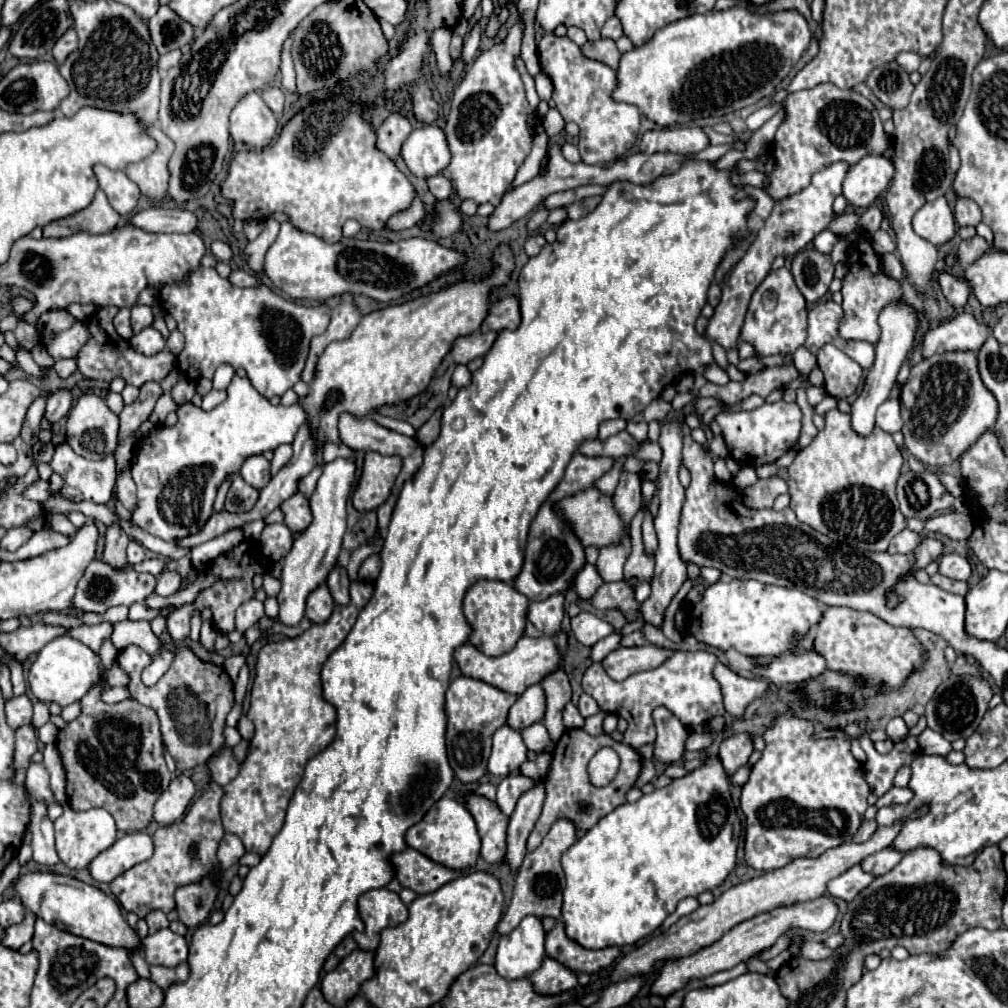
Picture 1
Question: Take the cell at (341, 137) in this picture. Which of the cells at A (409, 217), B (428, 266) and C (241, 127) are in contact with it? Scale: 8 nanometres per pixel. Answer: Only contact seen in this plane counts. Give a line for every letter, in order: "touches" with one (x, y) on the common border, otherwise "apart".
A: touches (399, 211)
B: touches (313, 234)
C: touches (261, 147)

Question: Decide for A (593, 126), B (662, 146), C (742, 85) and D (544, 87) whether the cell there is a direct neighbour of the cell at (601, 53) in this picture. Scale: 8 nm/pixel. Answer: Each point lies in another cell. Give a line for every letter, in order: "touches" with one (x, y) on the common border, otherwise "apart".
A: touches (596, 60)
B: apart
C: touches (619, 61)
D: apart

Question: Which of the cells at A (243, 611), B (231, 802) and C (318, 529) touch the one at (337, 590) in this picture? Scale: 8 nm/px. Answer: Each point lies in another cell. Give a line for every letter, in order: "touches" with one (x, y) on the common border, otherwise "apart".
A: apart
B: touches (348, 595)
C: touches (329, 572)

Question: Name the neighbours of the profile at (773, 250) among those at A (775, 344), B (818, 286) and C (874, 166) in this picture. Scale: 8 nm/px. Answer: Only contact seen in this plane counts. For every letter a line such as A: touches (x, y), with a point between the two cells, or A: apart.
A: touches (748, 304)
B: touches (799, 251)
C: touches (843, 179)

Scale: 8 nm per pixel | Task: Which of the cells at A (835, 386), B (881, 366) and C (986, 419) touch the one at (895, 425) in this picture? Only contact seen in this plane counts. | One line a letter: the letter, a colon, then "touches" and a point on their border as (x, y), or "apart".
A: apart
B: touches (877, 409)
C: touches (900, 412)

